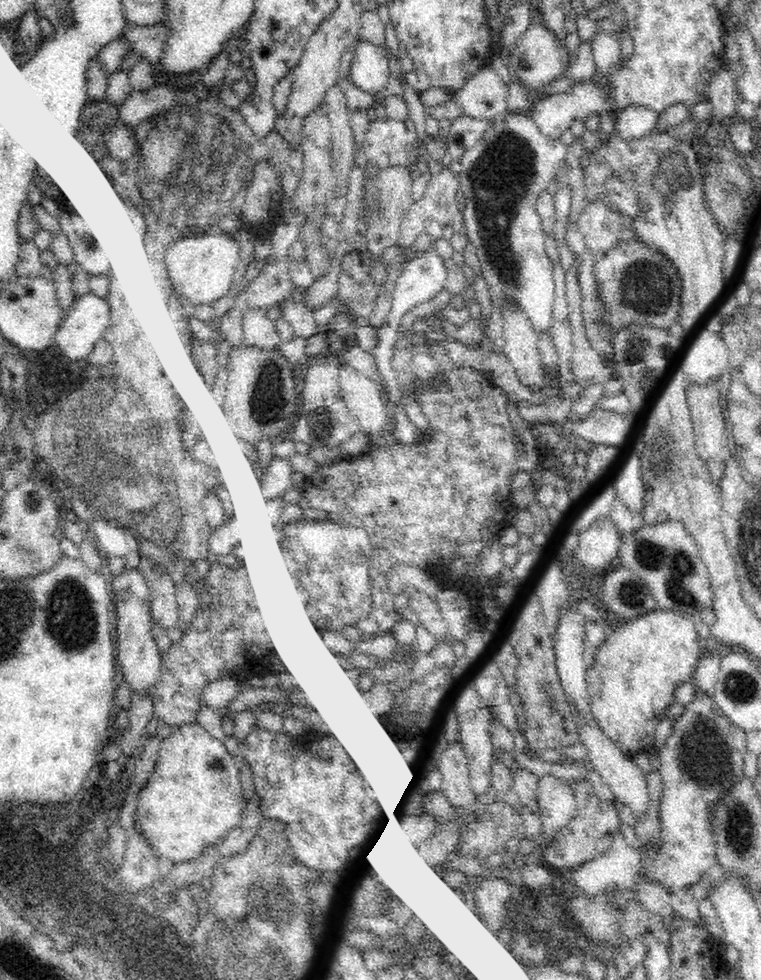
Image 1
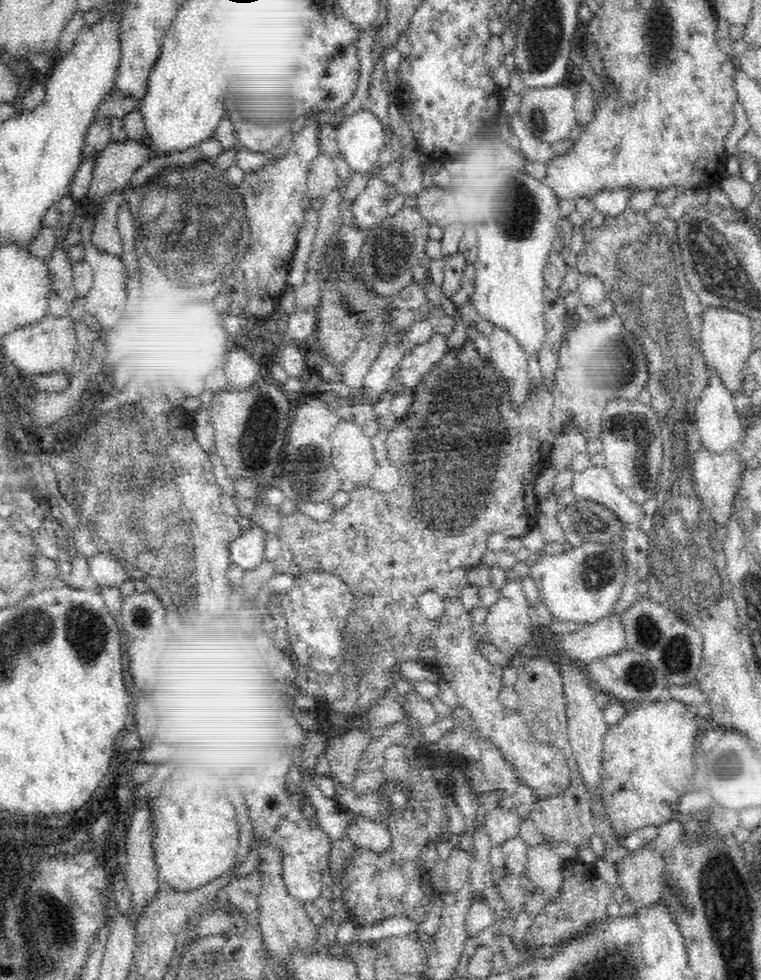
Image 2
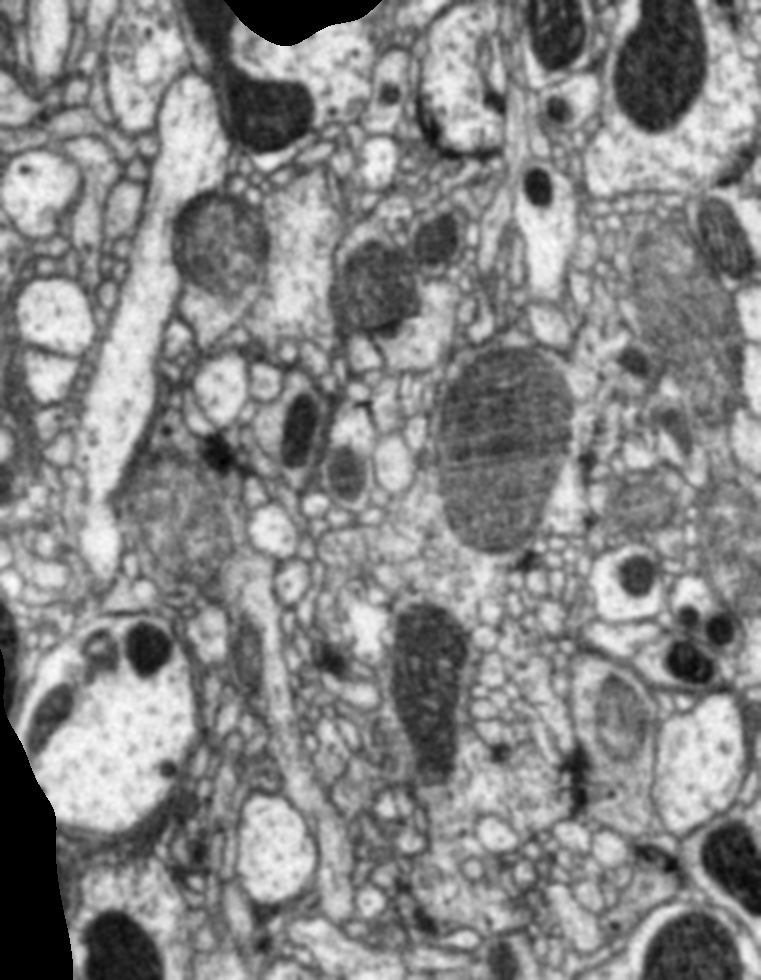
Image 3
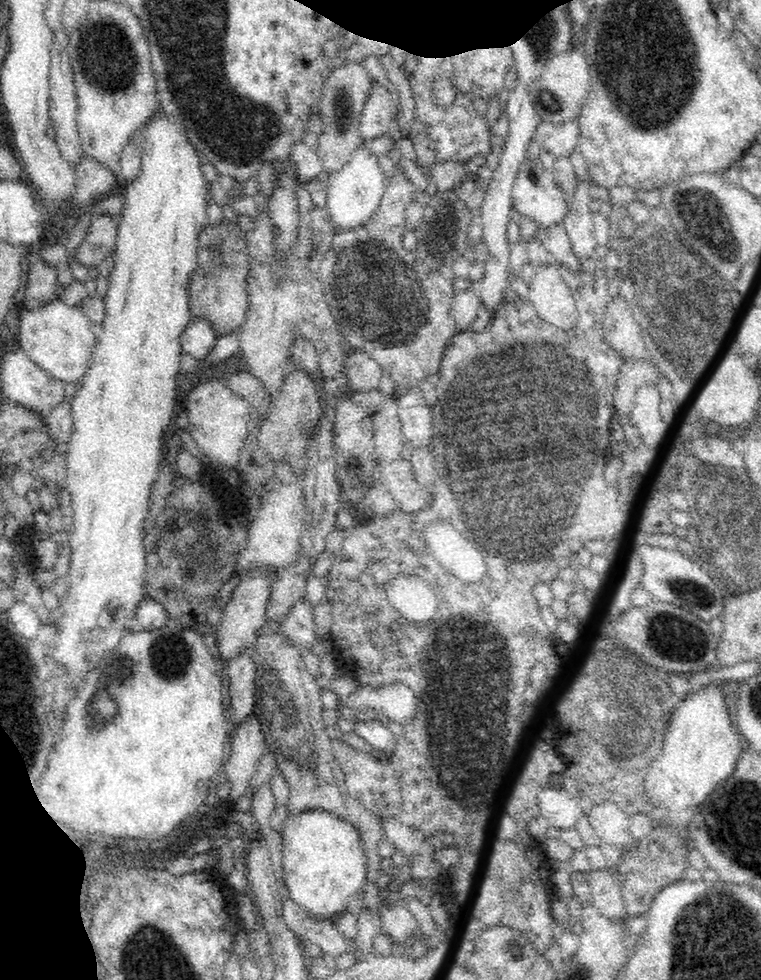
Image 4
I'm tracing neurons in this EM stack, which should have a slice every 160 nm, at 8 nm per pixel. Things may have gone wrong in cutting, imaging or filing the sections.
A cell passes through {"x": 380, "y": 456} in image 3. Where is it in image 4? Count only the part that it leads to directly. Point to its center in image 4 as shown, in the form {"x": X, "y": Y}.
{"x": 410, "y": 497}

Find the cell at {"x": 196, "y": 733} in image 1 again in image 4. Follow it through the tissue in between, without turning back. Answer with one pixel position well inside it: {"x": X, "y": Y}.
{"x": 325, "y": 862}

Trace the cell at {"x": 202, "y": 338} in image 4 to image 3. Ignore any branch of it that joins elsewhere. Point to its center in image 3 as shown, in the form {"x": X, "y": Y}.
{"x": 179, "y": 337}

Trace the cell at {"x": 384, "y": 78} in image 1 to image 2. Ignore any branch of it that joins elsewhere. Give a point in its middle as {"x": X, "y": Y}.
{"x": 360, "y": 140}

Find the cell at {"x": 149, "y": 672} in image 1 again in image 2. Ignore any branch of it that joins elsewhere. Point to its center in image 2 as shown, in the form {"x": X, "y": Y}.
{"x": 144, "y": 615}

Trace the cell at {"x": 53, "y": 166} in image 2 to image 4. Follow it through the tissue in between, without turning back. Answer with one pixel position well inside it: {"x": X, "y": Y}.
{"x": 12, "y": 213}

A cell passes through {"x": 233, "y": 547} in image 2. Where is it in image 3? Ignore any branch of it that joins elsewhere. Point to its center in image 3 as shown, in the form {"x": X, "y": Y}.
{"x": 291, "y": 584}

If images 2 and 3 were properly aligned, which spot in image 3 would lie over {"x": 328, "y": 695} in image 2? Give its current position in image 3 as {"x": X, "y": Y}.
{"x": 387, "y": 701}

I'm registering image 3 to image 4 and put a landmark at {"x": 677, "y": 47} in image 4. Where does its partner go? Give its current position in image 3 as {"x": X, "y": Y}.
{"x": 690, "y": 59}

